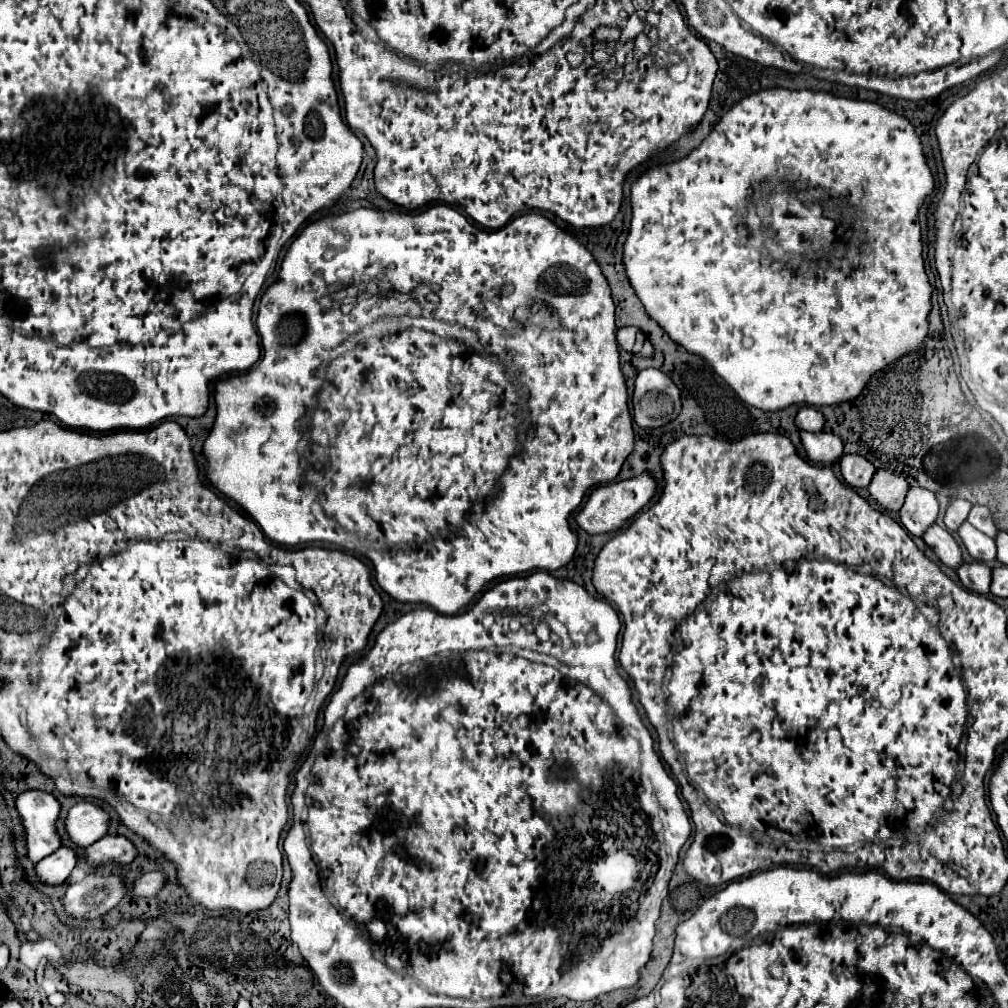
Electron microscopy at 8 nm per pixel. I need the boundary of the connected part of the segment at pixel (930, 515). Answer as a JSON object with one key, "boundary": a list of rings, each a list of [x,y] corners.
{"boundary":[[[909,487],[905,503],[899,511],[901,525],[911,533],[921,537],[929,525],[935,523],[939,513],[939,503],[935,495],[923,487]]]}

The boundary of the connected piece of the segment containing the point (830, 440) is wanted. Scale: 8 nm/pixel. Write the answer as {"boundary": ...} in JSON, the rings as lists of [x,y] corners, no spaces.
{"boundary":[[[799,431],[799,437],[801,437],[801,443],[803,443],[809,459],[815,463],[833,463],[835,459],[839,459],[843,455],[841,439],[831,433]]]}

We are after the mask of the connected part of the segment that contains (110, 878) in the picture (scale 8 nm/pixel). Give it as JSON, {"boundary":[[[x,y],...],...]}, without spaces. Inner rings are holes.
{"boundary":[[[87,875],[79,883],[71,883],[63,895],[63,909],[73,919],[101,919],[127,893],[123,879],[117,875]]]}

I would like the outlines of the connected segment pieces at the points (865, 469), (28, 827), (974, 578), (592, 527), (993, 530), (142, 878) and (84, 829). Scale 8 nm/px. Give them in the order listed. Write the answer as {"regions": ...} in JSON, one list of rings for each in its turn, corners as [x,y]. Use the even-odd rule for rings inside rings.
{"regions":[[[[843,455],[841,461],[841,475],[851,487],[867,487],[875,473],[875,467],[859,455]]],[[[25,791],[15,799],[15,809],[25,829],[27,857],[37,863],[61,847],[55,823],[61,811],[59,801],[45,791]]],[[[979,561],[973,563],[963,563],[957,569],[957,575],[963,583],[965,589],[981,593],[981,595],[989,595],[989,585],[991,585],[991,569]]],[[[643,473],[639,477],[633,477],[633,479],[625,479],[625,481],[601,485],[601,487],[593,489],[593,493],[589,495],[585,507],[577,513],[575,521],[589,535],[617,531],[617,529],[621,529],[625,525],[627,519],[631,519],[635,513],[641,511],[641,507],[647,505],[647,501],[653,497],[653,493],[655,493],[655,481],[647,473]]],[[[973,505],[971,511],[969,511],[969,517],[967,521],[977,527],[979,531],[983,531],[985,535],[989,537],[995,537],[997,535],[997,527],[993,523],[993,517],[991,517],[991,511],[987,507],[981,507],[981,505]]],[[[157,871],[155,873],[143,873],[135,879],[135,883],[131,887],[131,895],[133,897],[155,897],[161,891],[163,883],[165,883],[163,873],[157,873]]],[[[81,799],[77,805],[73,805],[65,817],[65,831],[69,839],[79,847],[89,847],[97,839],[101,839],[109,825],[109,815],[89,803],[87,799]]]]}

